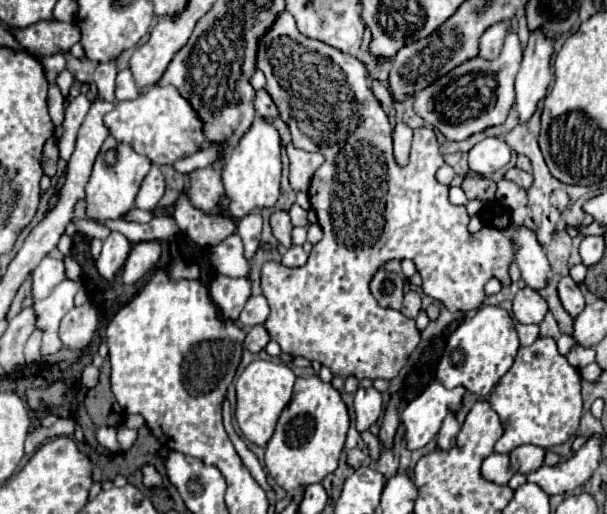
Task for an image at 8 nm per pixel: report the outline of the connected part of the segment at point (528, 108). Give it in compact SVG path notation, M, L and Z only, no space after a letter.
M541 31L531 33L515 79L515 109L519 123L527 123L537 111L539 101L547 95L551 83L551 55L553 43Z

